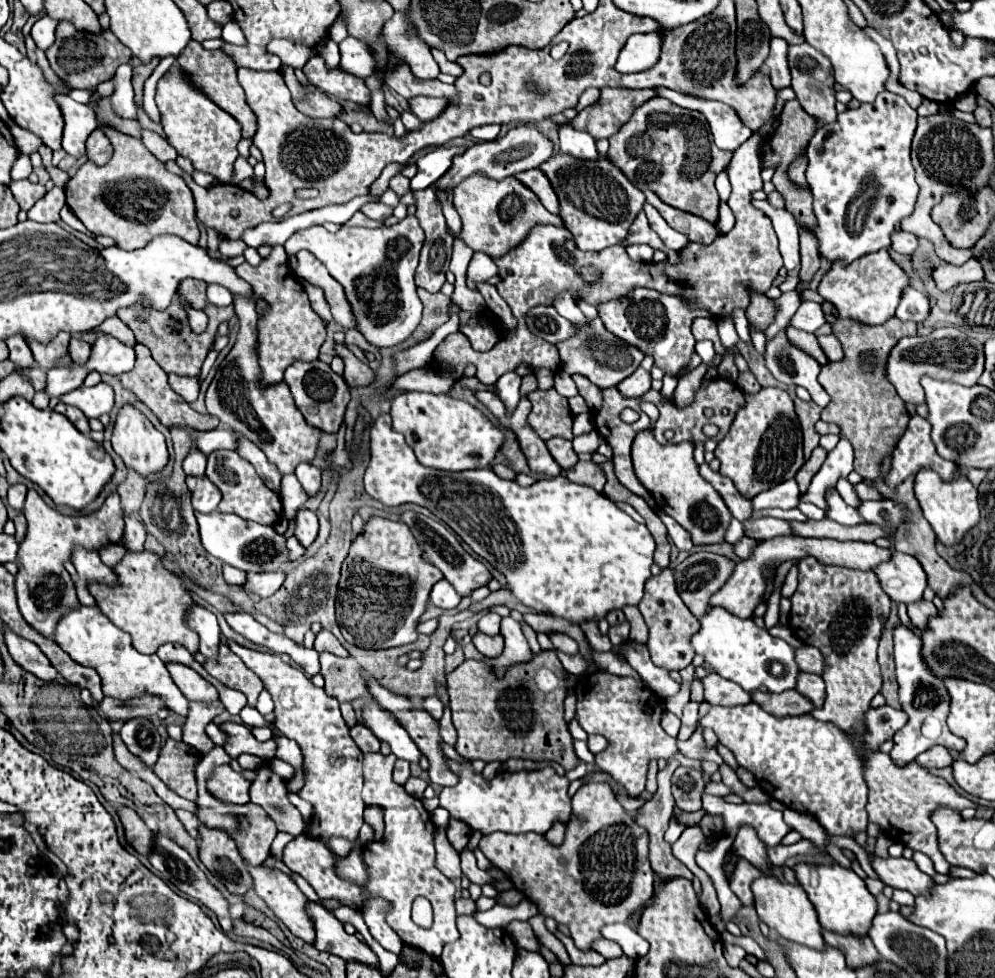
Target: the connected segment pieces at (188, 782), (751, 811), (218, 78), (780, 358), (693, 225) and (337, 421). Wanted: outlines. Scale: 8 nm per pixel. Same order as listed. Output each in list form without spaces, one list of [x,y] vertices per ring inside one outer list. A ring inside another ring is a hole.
[[[166,739],[162,745],[160,757],[154,765],[154,773],[180,797],[194,801],[196,799],[196,777],[194,765],[200,759],[200,753],[174,739]]]
[[[704,793],[702,805],[706,813],[724,817],[724,823],[726,823],[724,833],[730,837],[738,833],[738,827],[742,823],[748,823],[756,829],[758,837],[770,847],[770,845],[778,845],[784,839],[784,835],[790,831],[790,827],[784,823],[782,811],[772,809],[768,803],[732,805],[732,803],[726,803],[722,797]]]
[[[190,41],[188,49],[184,49],[184,53],[180,53],[180,57],[178,57],[178,67],[184,69],[184,73],[188,73],[188,77],[192,77],[192,85],[198,85],[196,89],[202,89],[202,93],[210,101],[216,101],[216,105],[220,105],[228,115],[232,115],[242,125],[242,137],[244,139],[254,139],[256,115],[250,109],[250,105],[246,103],[244,89],[240,87],[238,77],[236,77],[236,67],[226,53],[222,53],[220,49],[206,51],[200,43]]]
[[[782,329],[776,337],[766,341],[766,351],[764,351],[764,363],[766,369],[772,373],[774,379],[780,383],[792,383],[804,387],[812,401],[820,407],[826,407],[830,397],[824,391],[824,387],[818,383],[818,373],[820,365],[808,357],[802,349],[796,349],[786,337],[786,329]]]
[[[646,189],[644,195],[646,195],[646,201],[660,211],[660,215],[666,219],[668,225],[670,225],[672,229],[684,233],[690,241],[710,245],[710,243],[714,241],[714,237],[718,235],[718,229],[716,229],[714,225],[710,225],[708,221],[702,221],[700,217],[690,215],[690,213],[686,213],[686,211],[668,207],[664,201],[658,199],[656,193],[650,193],[650,189]]]
[[[320,359],[312,361],[312,363],[304,363],[304,361],[294,361],[286,373],[284,373],[286,385],[290,387],[290,393],[298,405],[298,409],[302,411],[302,415],[306,417],[306,421],[320,429],[322,433],[338,433],[342,419],[344,419],[344,411],[350,403],[350,387],[344,381],[344,377],[336,375],[330,365],[322,363]]]

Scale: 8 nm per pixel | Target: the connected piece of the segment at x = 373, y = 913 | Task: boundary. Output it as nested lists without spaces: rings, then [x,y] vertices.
[[[368,899],[364,905],[364,921],[372,933],[372,937],[386,949],[396,955],[402,951],[402,941],[400,937],[388,927],[386,923],[386,911],[388,911],[388,901],[384,899]]]

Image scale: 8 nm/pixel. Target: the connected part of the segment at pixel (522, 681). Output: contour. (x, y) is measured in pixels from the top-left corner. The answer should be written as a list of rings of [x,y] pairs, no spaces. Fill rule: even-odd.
[[[544,651],[540,655],[534,655],[534,659],[530,663],[522,663],[522,665],[512,667],[504,675],[504,679],[496,679],[484,661],[474,661],[474,659],[464,661],[458,669],[454,669],[452,673],[446,675],[452,723],[458,731],[458,741],[456,741],[458,755],[468,759],[468,761],[482,759],[486,763],[488,761],[504,763],[510,757],[528,757],[532,761],[542,761],[542,759],[556,761],[566,771],[576,767],[578,757],[576,757],[574,747],[572,747],[572,735],[564,723],[564,697],[566,697],[566,679],[564,677],[566,677],[566,671],[552,651]],[[540,669],[548,669],[558,679],[558,685],[550,693],[540,691],[536,681],[534,681],[534,675]]]

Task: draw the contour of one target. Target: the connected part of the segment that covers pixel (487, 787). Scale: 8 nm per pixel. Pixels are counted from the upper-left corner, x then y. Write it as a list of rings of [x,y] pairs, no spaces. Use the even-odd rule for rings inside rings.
[[[446,759],[446,765],[458,775],[458,785],[456,787],[444,787],[440,793],[440,807],[444,807],[454,819],[464,821],[472,831],[480,831],[482,835],[490,835],[494,831],[502,833],[540,833],[546,835],[548,829],[554,823],[564,823],[568,825],[572,817],[572,807],[570,807],[570,795],[568,795],[568,785],[570,781],[564,775],[558,775],[552,767],[544,767],[538,771],[500,771],[494,779],[484,779],[482,773],[474,773],[470,763],[462,761],[452,761]]]

